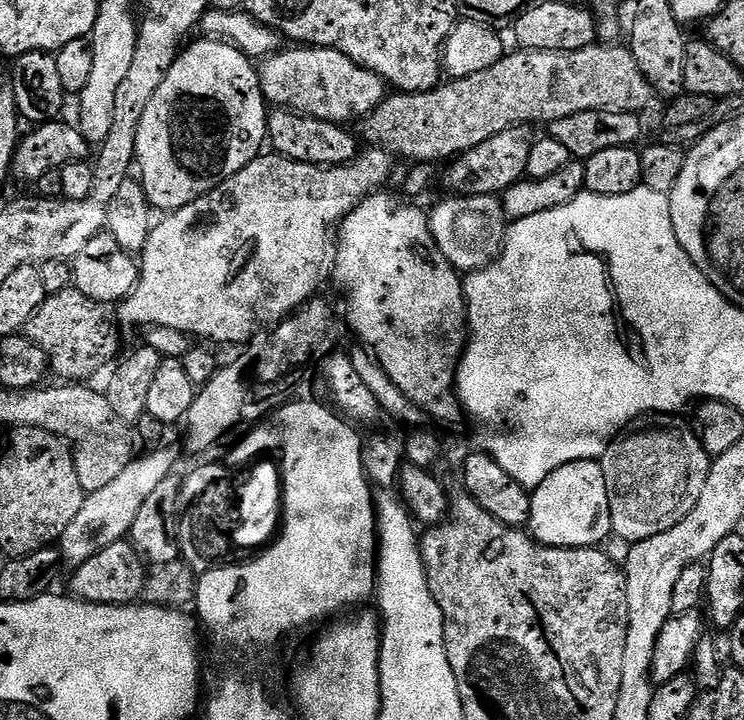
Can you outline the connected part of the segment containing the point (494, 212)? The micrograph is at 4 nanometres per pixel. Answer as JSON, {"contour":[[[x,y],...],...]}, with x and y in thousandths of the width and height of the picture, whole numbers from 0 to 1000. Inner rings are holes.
{"contour":[[[608,269],[586,290],[579,290],[575,313],[583,325],[589,347],[620,381],[640,378],[661,365],[677,342],[680,326],[680,296],[676,276],[671,271],[624,272]]]}

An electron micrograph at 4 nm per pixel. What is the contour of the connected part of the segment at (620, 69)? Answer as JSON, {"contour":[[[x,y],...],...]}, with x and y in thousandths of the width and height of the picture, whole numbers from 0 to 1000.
{"contour":[[[797,64],[770,72],[684,71],[664,92],[657,92],[642,103],[632,103],[632,108],[603,110],[578,128],[523,132],[511,149],[488,163],[488,193],[495,193],[496,201],[513,206],[523,214],[544,217],[554,222],[551,225],[602,225],[694,174],[737,175],[743,167],[766,164],[766,158],[782,158],[788,153],[864,157],[864,150],[879,139],[879,126],[858,94],[858,86],[852,86],[848,67],[806,65]]]}

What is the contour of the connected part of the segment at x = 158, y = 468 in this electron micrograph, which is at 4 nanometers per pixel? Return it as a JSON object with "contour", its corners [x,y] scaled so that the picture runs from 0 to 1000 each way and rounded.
{"contour":[[[230,619],[218,621],[207,628],[181,635],[175,647],[164,653],[161,663],[153,664],[147,674],[132,682],[120,685],[113,694],[110,708],[105,708],[105,719],[89,731],[78,751],[82,779],[93,790],[110,786],[126,769],[132,769],[142,758],[168,749],[173,743],[185,708],[196,699],[196,693],[207,686],[208,676],[233,660],[239,628]]]}

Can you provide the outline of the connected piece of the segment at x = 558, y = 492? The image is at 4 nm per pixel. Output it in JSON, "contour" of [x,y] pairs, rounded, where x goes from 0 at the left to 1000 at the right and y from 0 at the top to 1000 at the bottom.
{"contour":[[[778,639],[751,649],[716,679],[714,690],[710,736],[722,754],[739,761],[794,761],[808,757],[824,740],[819,678],[812,649],[802,639]]]}

